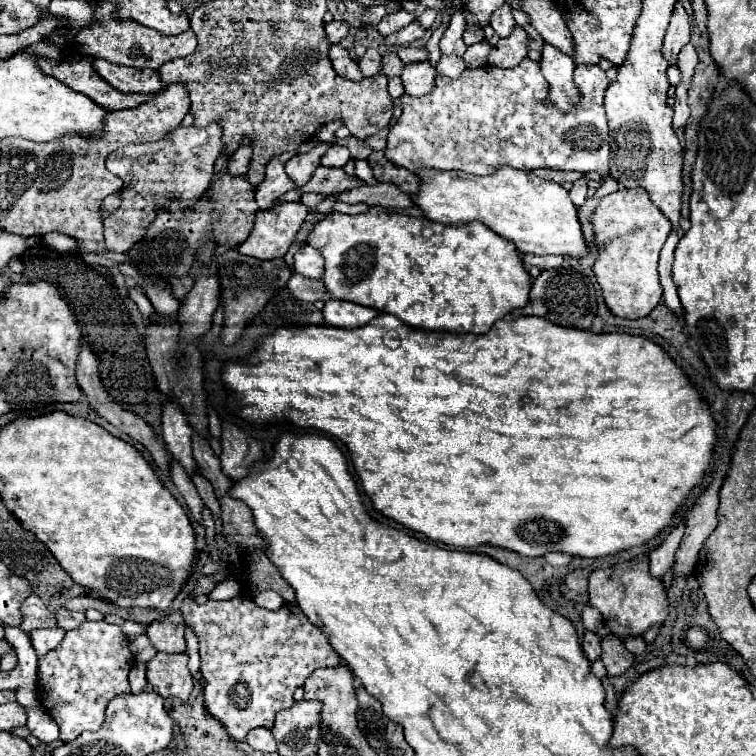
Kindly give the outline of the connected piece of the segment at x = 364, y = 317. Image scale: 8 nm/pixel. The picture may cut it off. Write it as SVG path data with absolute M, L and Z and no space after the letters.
M327 300L323 308L325 322L335 328L357 328L369 324L379 312L367 306L351 304L351 302L341 302L341 300Z

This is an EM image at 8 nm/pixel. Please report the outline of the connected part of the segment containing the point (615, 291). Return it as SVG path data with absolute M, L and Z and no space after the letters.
M617 190L605 196L593 212L593 230L601 250L593 272L603 290L609 310L623 318L643 318L661 300L659 284L659 252L671 232L671 222L649 200L645 190Z

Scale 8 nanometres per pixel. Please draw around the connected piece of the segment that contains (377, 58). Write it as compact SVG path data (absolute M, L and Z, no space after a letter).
M369 48L365 52L365 56L359 60L359 68L363 72L363 76L377 76L381 74L381 54L373 48Z

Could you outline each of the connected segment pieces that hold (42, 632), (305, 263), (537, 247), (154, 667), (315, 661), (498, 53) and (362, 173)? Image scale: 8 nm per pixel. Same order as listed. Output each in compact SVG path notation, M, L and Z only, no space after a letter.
M39 628L39 630L33 630L29 636L31 636L31 644L33 644L37 656L43 658L47 652L55 650L61 644L65 634L67 632L63 628L49 628L49 630Z
M303 244L295 252L295 272L305 278L321 278L323 274L323 258L317 250L313 250L309 244Z
M503 166L497 174L489 176L439 170L419 170L417 176L421 178L421 190L413 196L413 200L433 222L445 226L483 222L493 232L511 240L519 254L589 256L589 246L577 218L577 206L571 202L561 184L541 180L533 172L513 170L511 166Z
M157 654L147 664L147 682L161 698L175 696L187 700L193 690L193 678L187 668L187 654Z
M245 585L245 591L240 591L231 600L209 599L205 604L197 604L195 600L186 597L181 604L185 624L195 632L199 640L201 674L205 678L205 708L213 718L221 722L221 726L233 740L245 740L251 728L271 728L275 722L275 714L283 708L293 706L295 688L303 686L313 670L321 666L335 668L339 664L339 658L329 646L325 634L309 624L297 604L293 604L293 610L287 604L279 610L261 608L253 602L253 598L249 596L249 587Z
M515 26L511 36L501 38L495 48L489 52L489 64L497 68L513 68L523 58L527 58L529 52L529 36L523 26Z
M355 159L355 176L360 180L363 180L366 184L379 184L373 176L373 170L371 170L371 168L369 168L369 164L367 164L367 159Z

